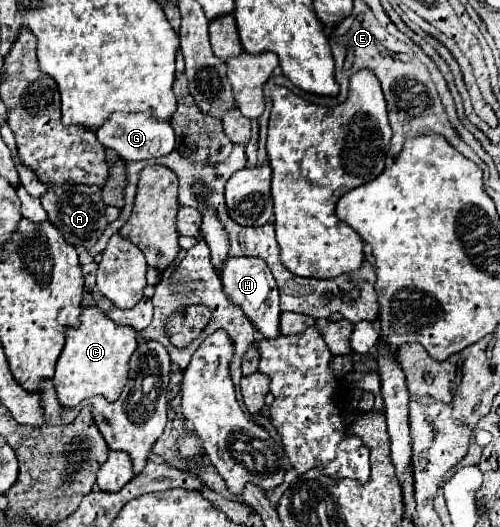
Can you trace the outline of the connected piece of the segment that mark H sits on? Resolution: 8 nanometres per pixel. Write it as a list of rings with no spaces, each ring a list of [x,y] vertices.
[[[238,256],[238,258],[226,258],[220,268],[220,282],[222,292],[226,298],[242,308],[246,318],[252,322],[252,326],[264,334],[264,338],[272,340],[280,336],[280,298],[278,298],[278,286],[274,282],[274,276],[264,260],[254,256]]]

